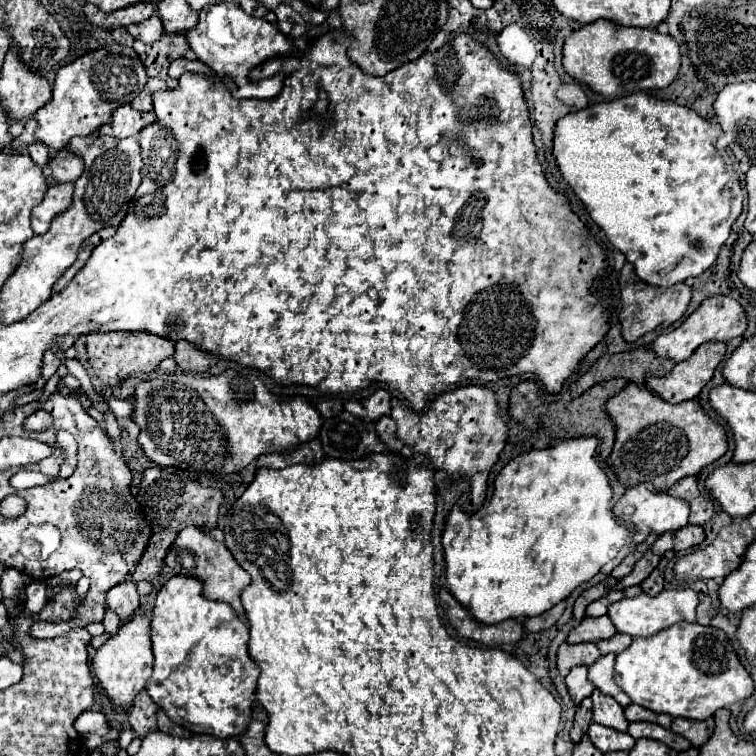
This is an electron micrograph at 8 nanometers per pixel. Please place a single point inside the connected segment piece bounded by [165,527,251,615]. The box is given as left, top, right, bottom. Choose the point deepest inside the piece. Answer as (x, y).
(194, 553)

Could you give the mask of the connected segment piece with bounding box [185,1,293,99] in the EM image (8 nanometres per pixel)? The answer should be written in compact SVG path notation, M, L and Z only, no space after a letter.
M223 1L223 3L217 3L217 5L203 7L201 13L199 13L199 23L191 31L185 31L185 39L187 39L189 47L193 49L193 53L197 55L197 59L203 61L207 67L211 67L211 71L215 71L217 77L229 75L235 81L235 87L231 87L231 93L233 93L235 99L249 99L249 97L255 97L255 99L271 99L271 97L279 95L279 89L283 87L283 75L275 75L275 77L263 79L261 83L249 83L249 79L247 79L249 71L255 65L263 63L267 57L287 55L287 53L293 51L293 45L285 39L285 35L273 23L269 23L269 21L265 21L261 17L251 17L241 7L237 7L235 3Z

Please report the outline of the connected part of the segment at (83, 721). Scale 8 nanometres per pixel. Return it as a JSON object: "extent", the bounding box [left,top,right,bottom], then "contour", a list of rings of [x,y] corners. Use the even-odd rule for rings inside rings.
{"extent":[75,711,111,735],"contour":[[[85,711],[75,721],[75,727],[77,729],[95,729],[97,735],[107,735],[109,729],[111,729],[105,713],[101,713],[101,711]]]}

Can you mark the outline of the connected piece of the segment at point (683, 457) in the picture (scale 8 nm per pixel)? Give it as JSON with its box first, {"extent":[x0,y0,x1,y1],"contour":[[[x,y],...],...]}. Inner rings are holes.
{"extent":[605,383,727,491],"contour":[[[629,383],[607,401],[605,411],[617,427],[617,439],[609,461],[625,487],[653,483],[655,489],[667,491],[679,479],[697,475],[727,451],[727,433],[723,425],[711,419],[695,399],[667,403],[645,385]]]}

